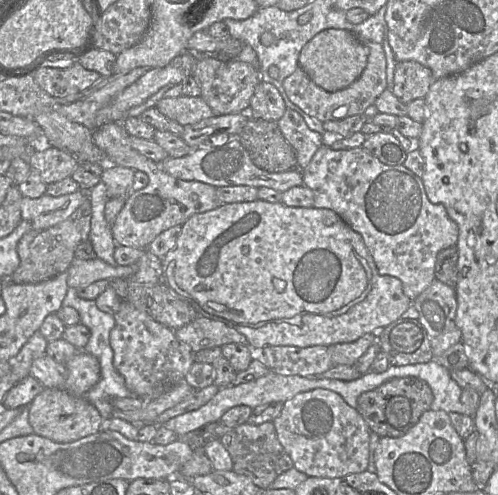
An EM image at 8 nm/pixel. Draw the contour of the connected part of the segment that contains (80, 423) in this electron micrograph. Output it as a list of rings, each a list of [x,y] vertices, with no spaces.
[[[44,388],[29,404],[29,422],[35,434],[60,443],[79,440],[105,426],[99,411],[84,396],[54,388]]]

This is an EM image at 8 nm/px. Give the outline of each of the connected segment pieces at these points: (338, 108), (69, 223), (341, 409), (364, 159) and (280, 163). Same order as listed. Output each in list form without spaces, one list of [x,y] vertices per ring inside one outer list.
[[[357,38],[367,47],[368,60],[365,69],[352,84],[336,92],[327,92],[317,86],[305,71],[298,67],[283,81],[283,87],[289,100],[307,115],[316,118],[321,122],[340,120],[350,116],[364,114],[365,110],[374,104],[377,97],[387,87],[386,59],[382,44],[372,42],[365,38]]]
[[[89,197],[65,221],[44,230],[27,232],[17,245],[19,267],[10,276],[15,284],[36,284],[67,272],[76,247],[89,240],[92,209]]]
[[[316,388],[295,395],[283,403],[273,424],[277,439],[290,456],[293,466],[308,477],[340,478],[367,470],[371,431],[357,409],[350,407],[334,391]]]
[[[323,144],[303,169],[303,185],[314,194],[315,208],[334,211],[355,232],[359,233],[374,259],[380,275],[390,275],[402,283],[403,293],[413,302],[435,279],[436,257],[439,251],[455,246],[458,225],[448,216],[442,204],[428,200],[422,179],[402,165],[386,165],[362,146],[334,150]]]
[[[249,118],[236,137],[252,162],[269,173],[281,173],[297,168],[297,157],[277,122]]]

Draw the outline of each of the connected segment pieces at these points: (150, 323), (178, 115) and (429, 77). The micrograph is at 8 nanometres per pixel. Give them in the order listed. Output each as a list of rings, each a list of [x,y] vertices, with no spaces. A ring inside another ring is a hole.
[[[121,301],[120,310],[113,317],[115,325],[109,337],[113,365],[123,376],[132,395],[152,400],[174,384],[184,381],[194,363],[194,352],[176,337],[175,331],[153,320],[146,312],[127,301]]]
[[[201,96],[162,98],[155,106],[169,120],[182,126],[197,123],[214,116],[210,106]]]
[[[396,62],[392,94],[407,105],[415,99],[424,99],[434,82],[432,71],[419,62]]]

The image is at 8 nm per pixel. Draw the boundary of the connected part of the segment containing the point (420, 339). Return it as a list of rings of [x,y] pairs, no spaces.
[[[399,318],[377,332],[377,340],[390,366],[423,364],[436,359],[426,329],[418,319]]]

